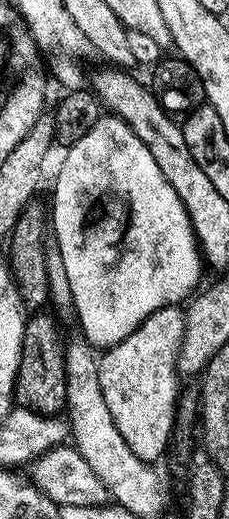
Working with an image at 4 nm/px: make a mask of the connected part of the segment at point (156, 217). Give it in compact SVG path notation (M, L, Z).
M100 116L99 121L90 127L81 139L73 143L63 155L63 166L60 167L59 174L55 177L55 202L50 202L49 205L53 241L61 251L61 263L65 263L65 275L69 275L69 291L73 291L73 303L75 304L73 313L74 316L79 316L79 325L83 328L82 336L88 345L96 350L106 351L117 343L121 343L121 339L133 335L133 331L137 331L137 327L141 327L141 323L145 319L149 319L149 315L153 315L157 310L175 307L186 302L200 288L199 276L202 275L203 269L205 270L205 262L201 256L199 243L195 239L191 220L177 191L173 191L173 187L169 187L169 179L165 179L165 175L161 175L161 167L157 167L153 155L149 155L149 147L145 147L145 143L141 143L141 139L137 139L137 135L133 135L131 128L120 117Z

